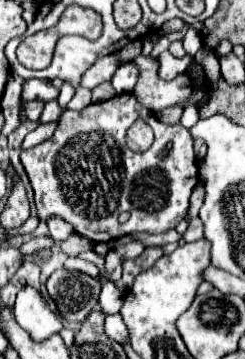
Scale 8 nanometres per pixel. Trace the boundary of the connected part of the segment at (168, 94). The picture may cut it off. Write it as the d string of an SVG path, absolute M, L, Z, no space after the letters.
M139 55L135 63L139 65L139 79L133 89L133 95L141 105L151 111L181 105L195 91L195 81L187 73L181 73L171 81L163 81L159 77L159 61L153 57Z

